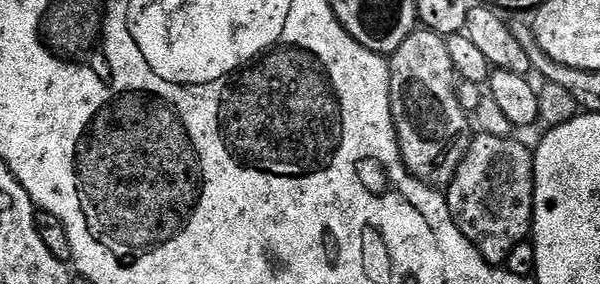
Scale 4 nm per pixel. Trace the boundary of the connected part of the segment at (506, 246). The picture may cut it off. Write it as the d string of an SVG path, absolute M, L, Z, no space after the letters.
M479 132L470 142L470 150L464 155L456 175L450 180L444 193L450 214L468 243L480 251L480 255L489 265L499 267L507 264L506 260L514 253L514 248L522 240L529 238L534 224L534 154L531 146L521 145L513 136L497 138Z

